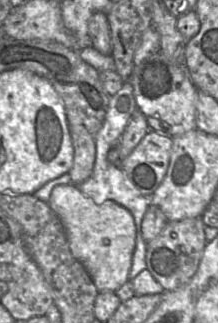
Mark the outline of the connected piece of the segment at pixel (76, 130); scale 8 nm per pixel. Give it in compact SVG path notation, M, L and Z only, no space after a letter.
M69 125L74 148L73 165L68 172L72 184L78 186L87 180L95 164L95 136L91 135L81 125Z

